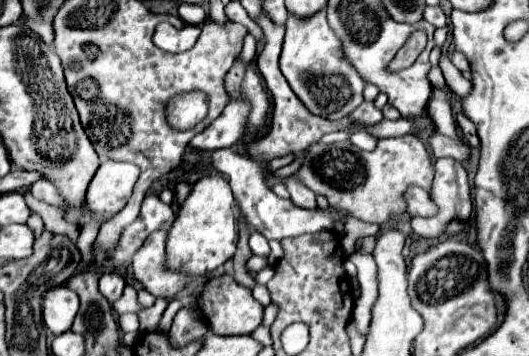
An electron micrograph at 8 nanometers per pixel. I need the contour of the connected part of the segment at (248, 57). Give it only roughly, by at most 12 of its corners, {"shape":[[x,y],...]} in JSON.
{"shape":[[245,36],[239,58],[251,62],[255,56],[255,38]]}

